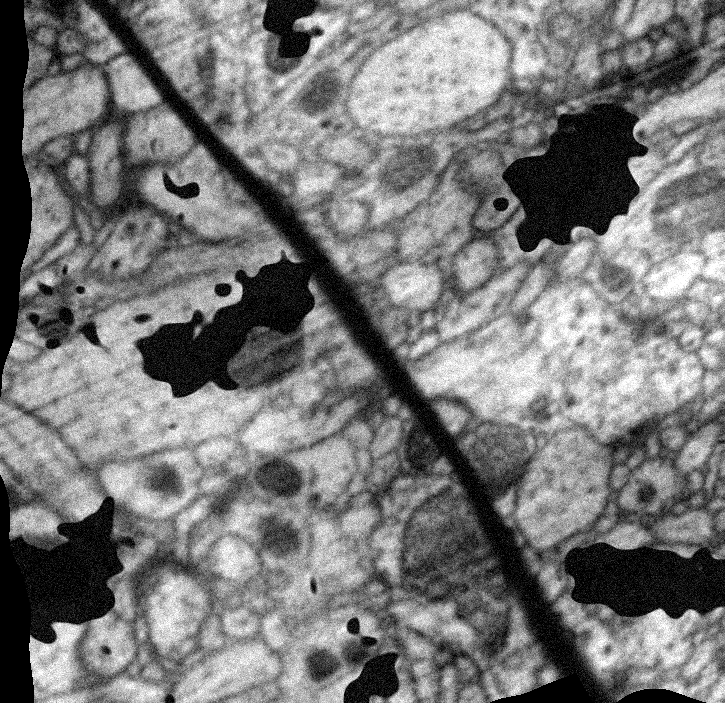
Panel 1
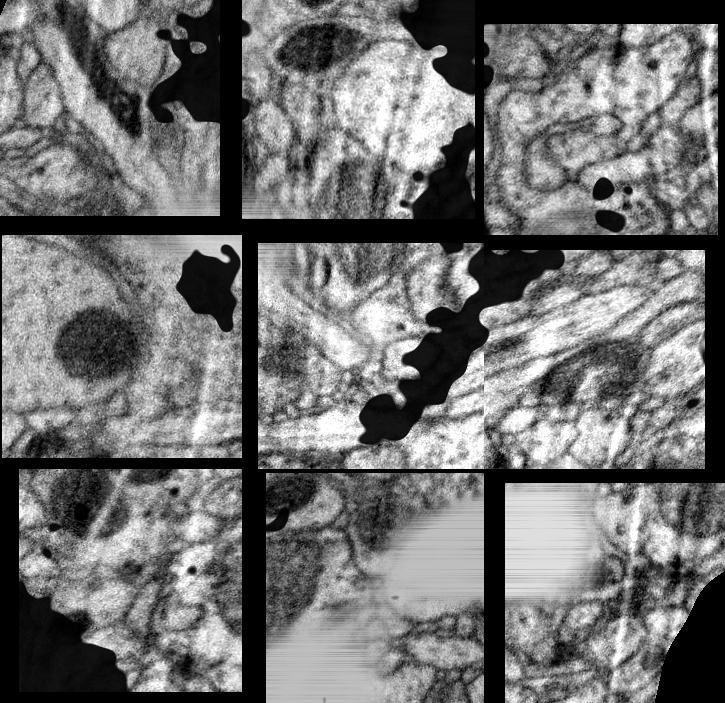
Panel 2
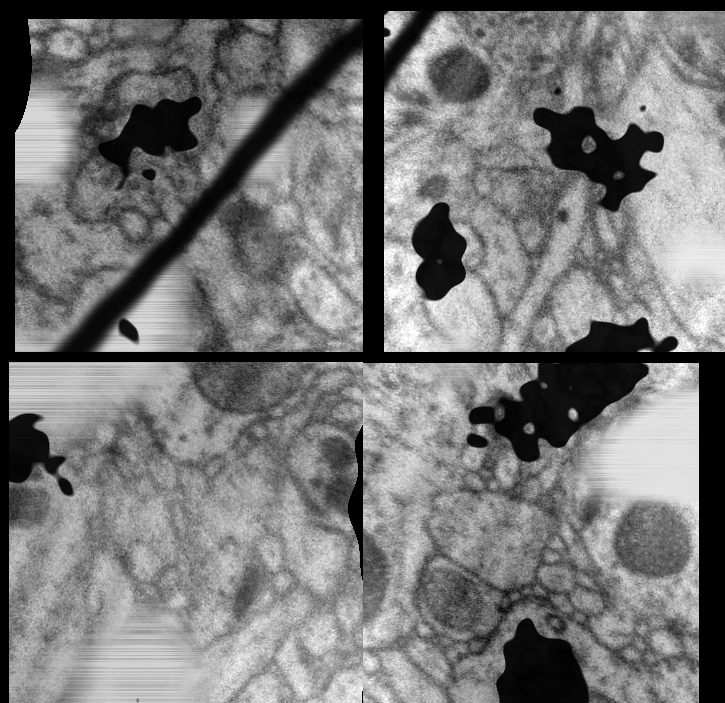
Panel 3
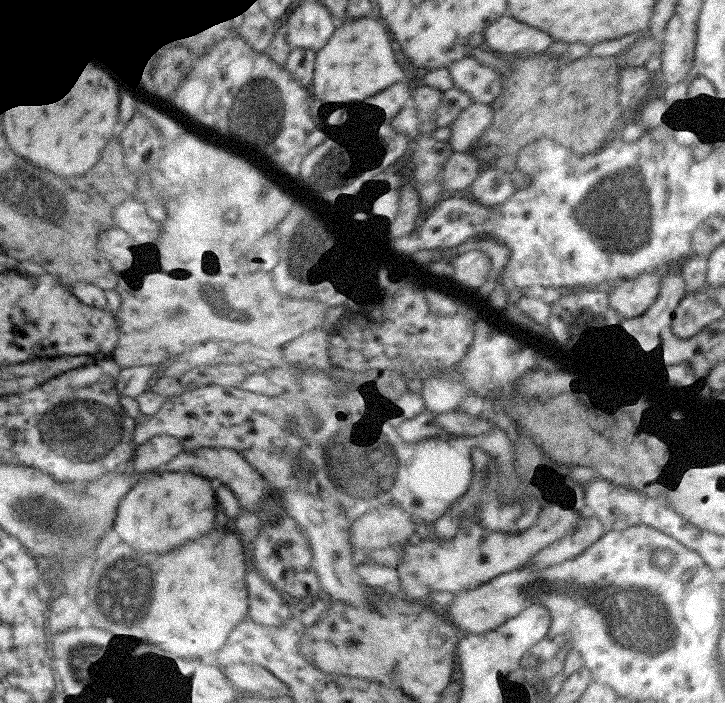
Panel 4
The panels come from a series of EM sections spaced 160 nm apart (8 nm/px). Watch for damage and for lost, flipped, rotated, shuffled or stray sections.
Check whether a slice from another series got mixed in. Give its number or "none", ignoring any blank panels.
4

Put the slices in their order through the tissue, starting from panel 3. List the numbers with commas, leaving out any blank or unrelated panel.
3, 1, 2

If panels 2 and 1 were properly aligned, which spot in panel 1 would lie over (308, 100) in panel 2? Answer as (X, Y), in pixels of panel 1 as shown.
(329, 133)

